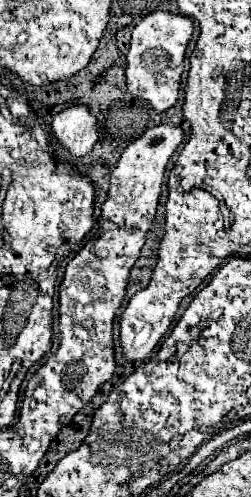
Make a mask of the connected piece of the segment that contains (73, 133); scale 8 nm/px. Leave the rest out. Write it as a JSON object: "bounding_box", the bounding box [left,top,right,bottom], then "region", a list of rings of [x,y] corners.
{"bounding_box":[53,104,99,156],"region":[[[83,104],[61,110],[53,120],[53,132],[59,142],[75,156],[89,154],[99,138],[97,118]]]}

